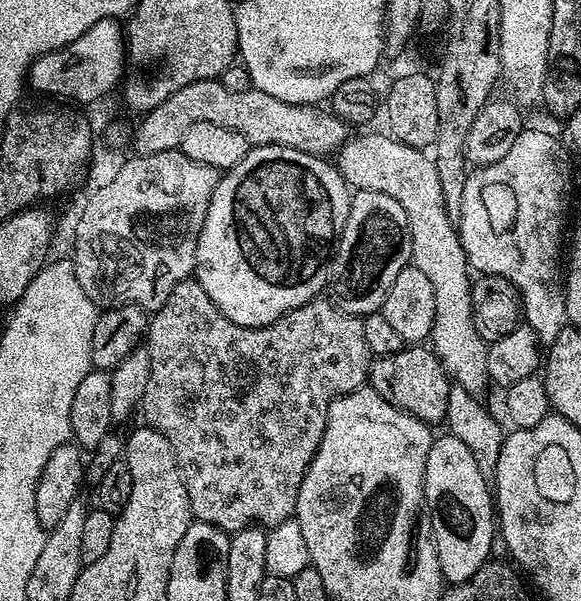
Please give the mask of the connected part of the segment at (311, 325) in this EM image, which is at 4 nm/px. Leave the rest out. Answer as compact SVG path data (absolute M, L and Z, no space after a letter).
M193 277L180 281L176 289L168 293L168 301L164 301L164 305L160 305L160 309L149 316L144 346L152 357L152 373L148 376L148 385L142 398L140 415L146 418L143 420L149 426L164 433L164 437L168 437L168 445L174 447L178 468L188 493L191 516L197 522L211 523L227 533L242 531L246 527L255 525L269 529L280 525L294 515L300 485L304 481L306 467L312 461L324 437L326 418L332 401L363 386L367 382L372 362L370 350L364 341L362 319L338 310L329 298L315 297L309 303L292 309L287 315L281 315L279 319L274 323L269 323L266 327L241 327L228 321L228 317L224 317L220 309L216 309L208 293L204 293L204 289Z

